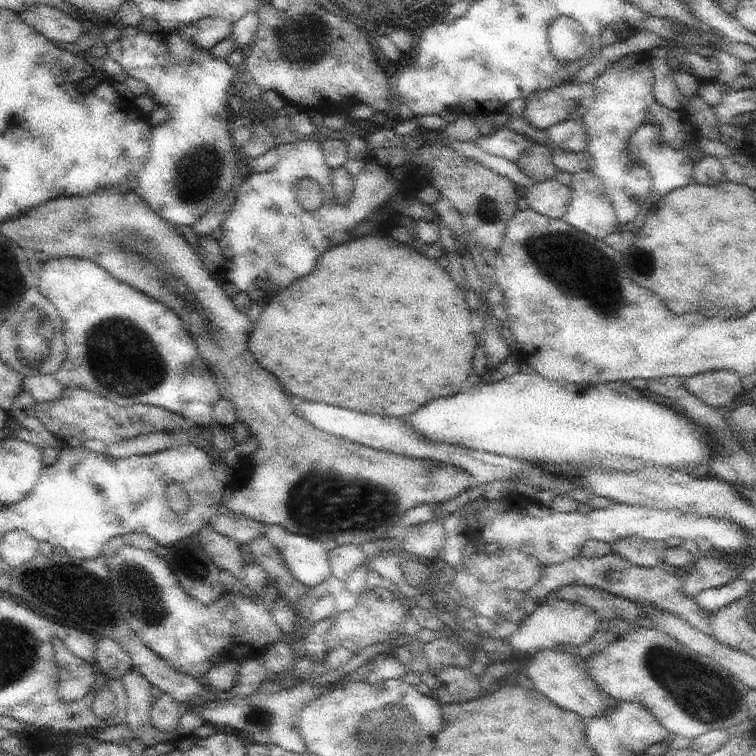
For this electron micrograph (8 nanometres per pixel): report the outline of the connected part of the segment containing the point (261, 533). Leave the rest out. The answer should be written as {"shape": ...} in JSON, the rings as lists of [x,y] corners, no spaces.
{"shape":[[[218,515],[208,525],[216,532],[234,539],[243,547],[256,539],[265,537],[266,534],[265,523],[244,516]]]}

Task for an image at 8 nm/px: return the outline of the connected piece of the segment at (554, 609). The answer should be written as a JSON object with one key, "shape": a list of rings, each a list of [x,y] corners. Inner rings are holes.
{"shape":[[[554,596],[548,598],[547,602],[541,603],[516,631],[509,633],[508,640],[514,652],[520,651],[528,654],[534,654],[542,649],[554,650],[564,644],[578,648],[586,644],[597,633],[596,628],[601,621],[598,614],[589,606]]]}

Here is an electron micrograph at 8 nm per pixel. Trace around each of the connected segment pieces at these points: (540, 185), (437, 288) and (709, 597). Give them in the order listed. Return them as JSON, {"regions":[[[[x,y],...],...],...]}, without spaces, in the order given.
{"regions":[[[[558,179],[534,181],[525,196],[530,208],[550,218],[562,219],[571,203],[571,190]]],[[[376,234],[362,236],[358,240],[334,246],[330,252],[326,252],[322,256],[316,270],[310,276],[302,278],[300,282],[293,282],[286,287],[286,290],[280,290],[272,295],[272,300],[268,302],[268,306],[262,309],[261,317],[249,336],[249,347],[260,366],[263,366],[269,373],[276,374],[278,380],[284,382],[282,388],[290,397],[298,396],[302,400],[312,400],[312,402],[320,400],[320,402],[350,408],[350,410],[360,410],[360,412],[368,412],[368,414],[382,414],[384,417],[392,416],[400,419],[401,416],[415,413],[420,406],[424,406],[432,398],[458,394],[467,386],[466,378],[473,373],[473,358],[480,340],[476,336],[473,326],[470,326],[471,310],[464,297],[464,292],[436,259],[428,258],[414,250],[412,246],[396,242],[390,236],[380,236],[380,234],[378,236]]],[[[736,579],[720,588],[706,589],[699,592],[695,601],[707,611],[720,610],[737,600],[743,599],[755,589],[755,582]]]]}

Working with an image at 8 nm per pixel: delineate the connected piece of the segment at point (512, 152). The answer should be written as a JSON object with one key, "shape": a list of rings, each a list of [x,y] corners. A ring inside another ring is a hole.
{"shape":[[[507,128],[470,142],[490,154],[506,157],[515,163],[527,149],[535,145],[528,136]]]}

